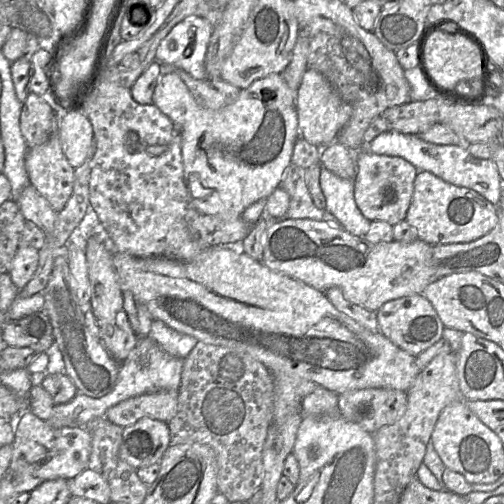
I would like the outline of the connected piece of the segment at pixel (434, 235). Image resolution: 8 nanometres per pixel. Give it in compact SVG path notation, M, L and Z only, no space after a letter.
M418 171L405 221L415 230L417 238L429 245L469 243L490 232L497 224L499 209L472 189L445 182L428 171Z

